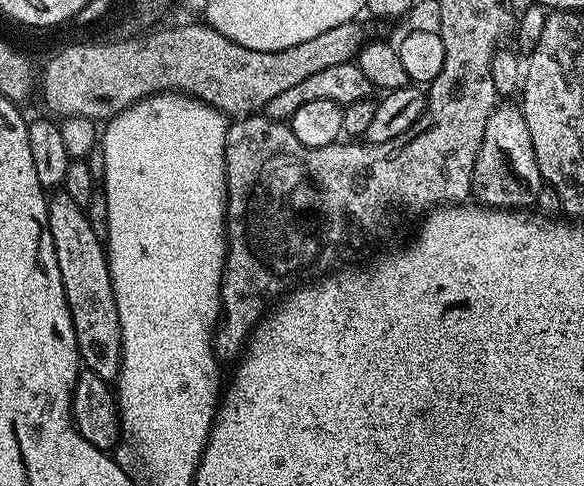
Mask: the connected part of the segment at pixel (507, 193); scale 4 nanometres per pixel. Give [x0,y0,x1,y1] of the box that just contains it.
[472,103,541,208]

